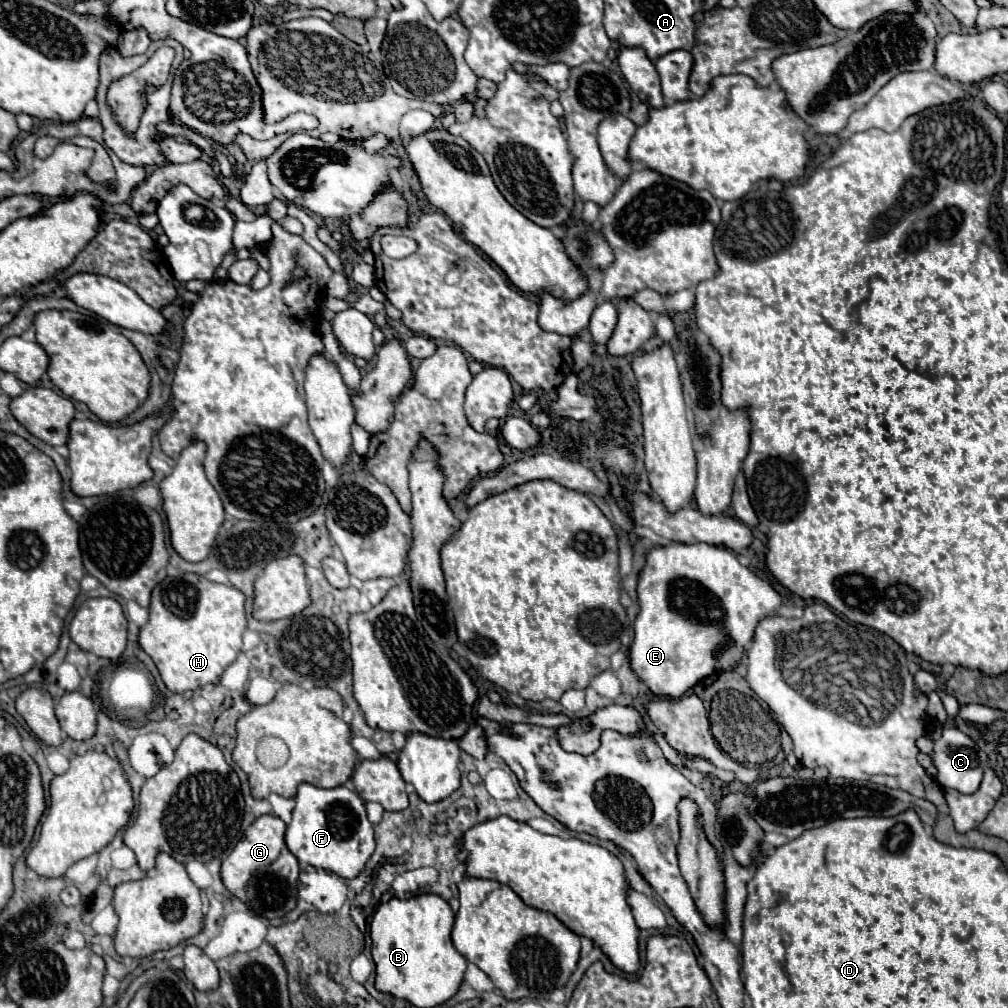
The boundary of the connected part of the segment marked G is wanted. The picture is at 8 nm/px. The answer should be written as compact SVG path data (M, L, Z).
M264 814L256 818L244 832L244 838L236 844L232 854L222 862L224 886L240 898L254 914L264 918L282 918L298 900L298 860L284 844L286 824L278 816Z

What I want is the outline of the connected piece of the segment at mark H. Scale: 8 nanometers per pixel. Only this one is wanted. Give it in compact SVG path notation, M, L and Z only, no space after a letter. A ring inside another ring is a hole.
M182 574L176 578L162 580L152 590L150 620L140 628L140 646L158 666L164 684L172 692L186 692L218 682L222 672L236 660L242 650L242 632L246 630L244 614L244 594L238 588L216 584L200 574Z

